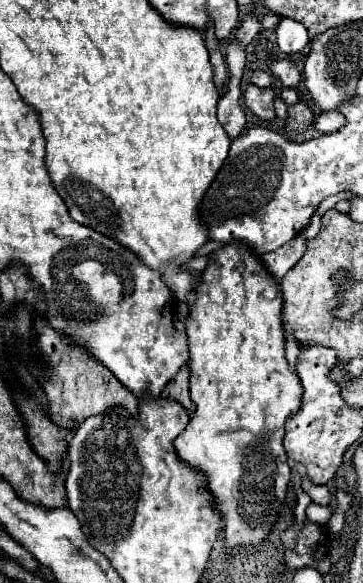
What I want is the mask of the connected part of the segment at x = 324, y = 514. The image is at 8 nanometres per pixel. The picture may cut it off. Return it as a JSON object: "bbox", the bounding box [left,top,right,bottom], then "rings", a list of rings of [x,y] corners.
{"bbox":[306,503,332,525],"rings":[[[311,503],[306,509],[306,516],[314,524],[326,525],[332,516],[332,510],[330,507]]]}

